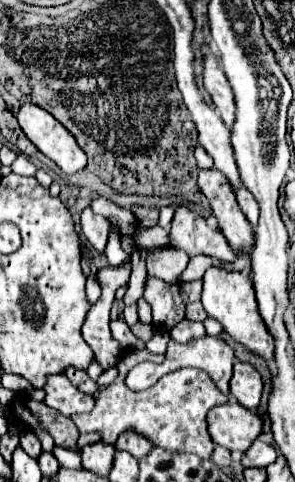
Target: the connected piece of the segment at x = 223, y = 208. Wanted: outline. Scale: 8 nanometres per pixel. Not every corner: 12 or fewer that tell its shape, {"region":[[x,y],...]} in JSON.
{"region":[[199,170],[221,232],[235,250],[251,250],[253,228],[231,184],[217,170]]}

